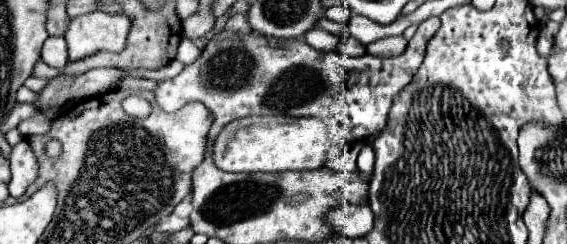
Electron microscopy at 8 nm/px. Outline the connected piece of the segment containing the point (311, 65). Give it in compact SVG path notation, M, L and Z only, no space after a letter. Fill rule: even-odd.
M440 18L424 20L418 26L416 34L408 40L406 50L400 56L392 58L381 58L370 54L350 58L340 52L318 52L312 46L308 46L304 40L302 42L290 40L284 46L274 46L264 36L254 32L240 36L224 30L210 40L210 44L202 50L202 56L194 64L184 66L184 70L178 76L158 84L158 88L154 90L156 102L160 104L162 110L180 110L190 102L202 102L214 114L212 128L216 132L220 132L228 122L238 118L286 114L286 116L322 118L328 124L330 132L336 134L336 126L340 126L344 136L350 134L350 140L364 140L368 136L382 132L382 128L386 126L386 116L392 98L414 78L416 70L424 60L426 42L434 36L438 26L440 26Z

